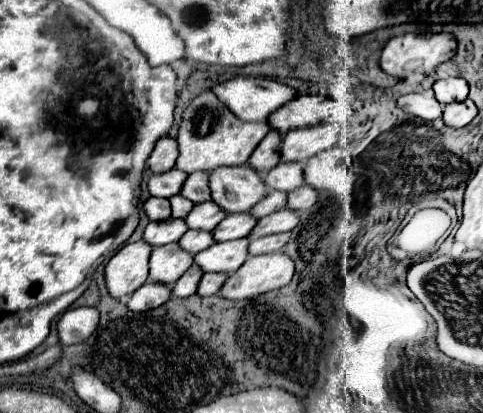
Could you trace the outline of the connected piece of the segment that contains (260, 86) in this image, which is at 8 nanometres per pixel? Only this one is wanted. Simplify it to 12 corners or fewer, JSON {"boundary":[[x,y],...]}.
{"boundary":[[236,76],[212,88],[244,122],[296,98],[273,78]]}

